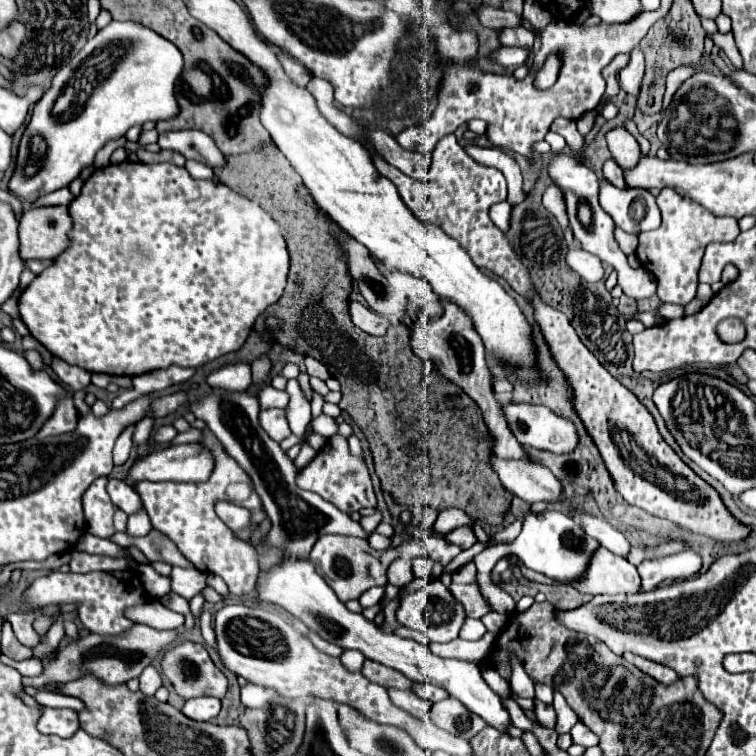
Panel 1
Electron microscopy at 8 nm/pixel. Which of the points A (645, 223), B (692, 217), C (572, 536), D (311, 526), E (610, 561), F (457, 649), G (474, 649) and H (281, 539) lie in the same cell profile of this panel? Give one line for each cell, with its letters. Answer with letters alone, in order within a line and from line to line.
A
B
C
D H
E
F G

